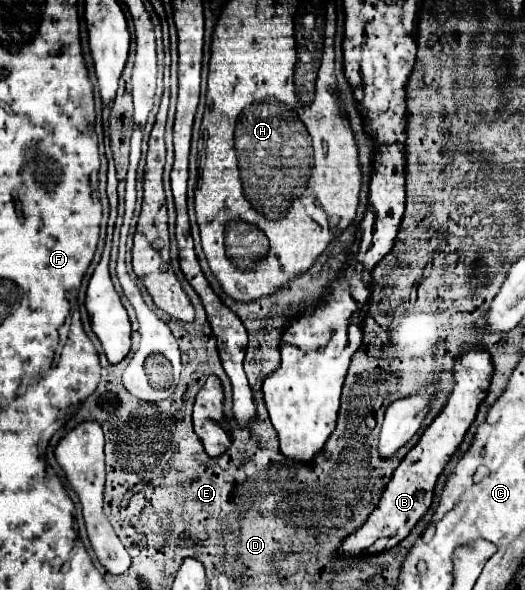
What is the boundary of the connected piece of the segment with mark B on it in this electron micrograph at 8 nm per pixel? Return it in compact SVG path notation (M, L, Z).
M472 349L472 351L466 351L460 357L456 357L454 391L450 393L446 407L442 409L442 413L438 413L438 417L432 421L432 425L424 431L420 443L402 459L402 463L394 471L394 477L388 483L388 487L380 499L380 505L374 509L374 513L368 517L368 521L362 525L362 529L358 529L350 537L346 537L346 541L342 541L340 553L344 557L354 557L354 555L364 553L368 549L368 545L374 545L380 537L388 537L386 549L392 549L412 531L412 527L418 523L418 519L428 511L428 507L432 503L434 485L436 485L438 475L442 473L444 465L450 461L450 457L462 443L466 429L474 421L478 405L488 393L490 377L492 377L492 361L484 349Z

